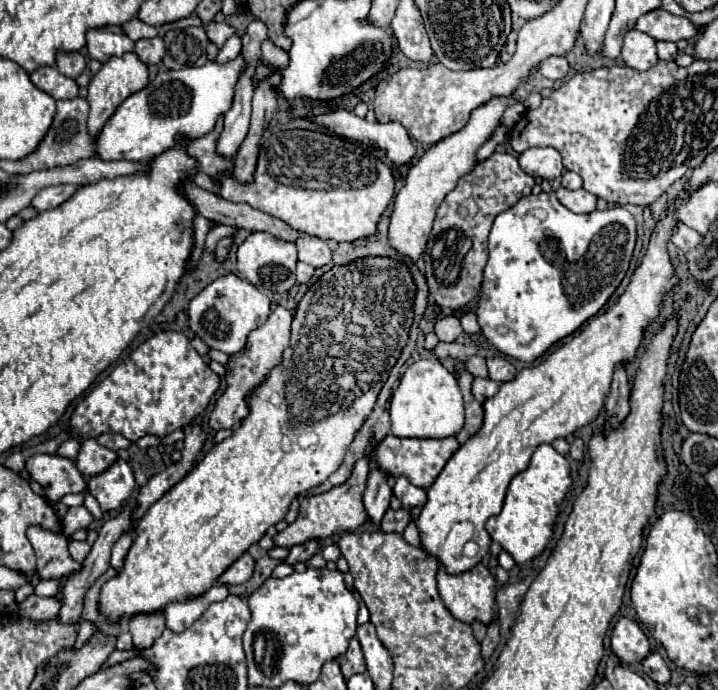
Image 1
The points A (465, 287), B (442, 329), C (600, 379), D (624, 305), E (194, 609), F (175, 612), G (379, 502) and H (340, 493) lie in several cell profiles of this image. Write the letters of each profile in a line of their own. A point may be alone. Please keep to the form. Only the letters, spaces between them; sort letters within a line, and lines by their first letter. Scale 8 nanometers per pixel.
A
B
C D
E F
G
H

